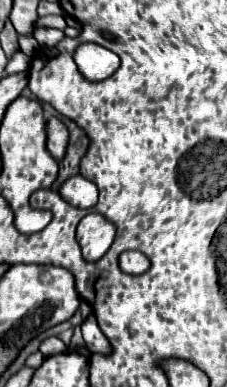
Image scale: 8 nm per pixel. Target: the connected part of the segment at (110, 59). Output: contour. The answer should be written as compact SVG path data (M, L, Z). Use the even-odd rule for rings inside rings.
M80 44L76 48L74 60L82 76L92 82L100 82L112 76L120 66L120 58L114 52L96 44Z

